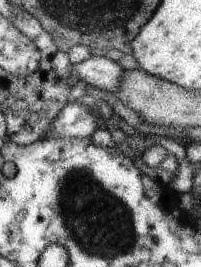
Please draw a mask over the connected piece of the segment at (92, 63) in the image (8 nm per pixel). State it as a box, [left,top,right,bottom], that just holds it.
[72,56,124,94]

